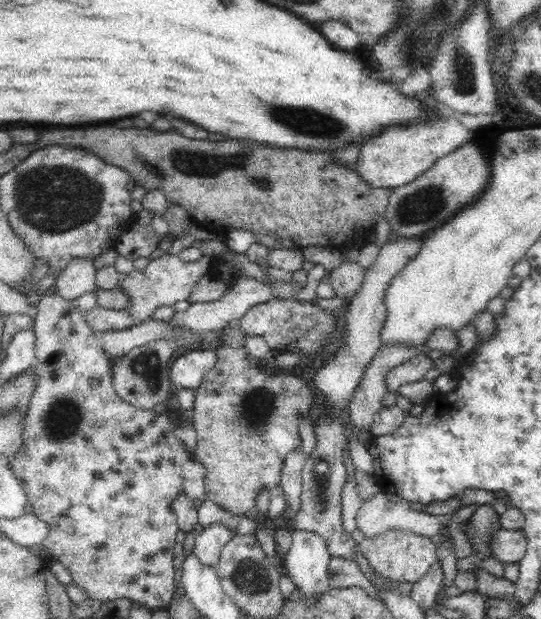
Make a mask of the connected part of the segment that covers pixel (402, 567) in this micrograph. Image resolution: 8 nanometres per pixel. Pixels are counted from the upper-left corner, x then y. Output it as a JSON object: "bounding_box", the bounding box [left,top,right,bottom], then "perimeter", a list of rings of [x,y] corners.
{"bounding_box":[358,532,437,583],"perimeter":[[[386,532],[373,539],[365,538],[358,548],[376,573],[397,582],[415,583],[425,577],[437,562],[436,546],[431,539],[406,532]]]}

